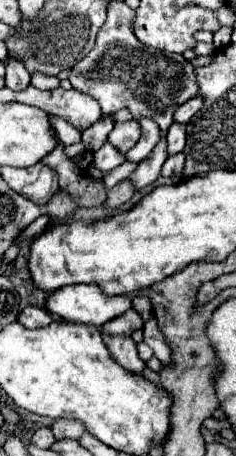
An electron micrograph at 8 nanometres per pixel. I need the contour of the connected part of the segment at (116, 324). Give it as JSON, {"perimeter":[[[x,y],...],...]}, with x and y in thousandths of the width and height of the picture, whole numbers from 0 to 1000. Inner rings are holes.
{"perimeter":[[[542,680],[517,693],[500,693],[466,706],[449,706],[441,715],[424,715],[424,724],[458,737],[551,737],[568,724],[585,724],[602,715],[610,715],[602,697],[568,680]]]}

